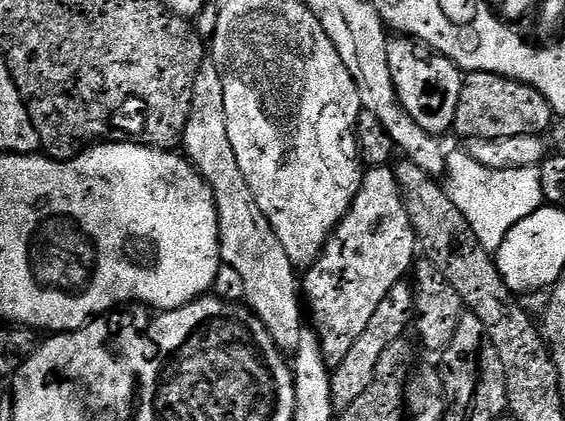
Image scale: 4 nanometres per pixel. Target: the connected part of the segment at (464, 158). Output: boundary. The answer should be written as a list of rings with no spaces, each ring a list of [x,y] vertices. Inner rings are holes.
[[[466,150],[451,151],[447,155],[444,187],[452,202],[456,202],[456,210],[468,218],[468,226],[472,226],[472,234],[476,234],[480,246],[492,254],[498,253],[500,242],[508,238],[508,230],[512,230],[516,222],[524,222],[528,214],[544,204],[538,168],[492,170],[473,160]]]

